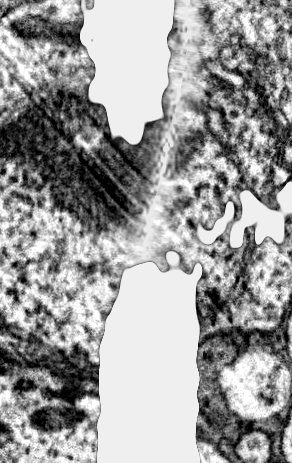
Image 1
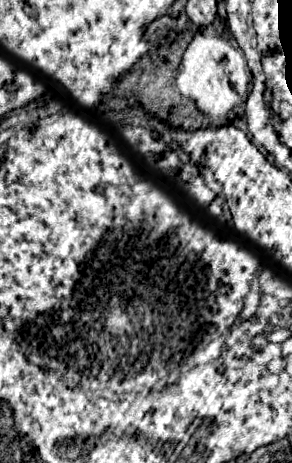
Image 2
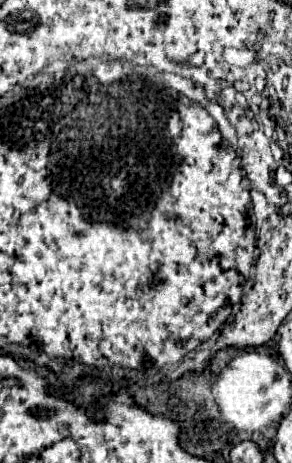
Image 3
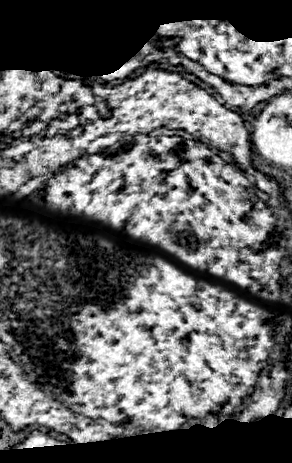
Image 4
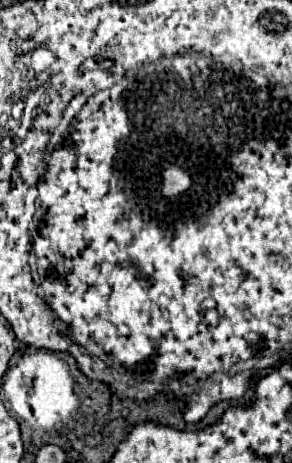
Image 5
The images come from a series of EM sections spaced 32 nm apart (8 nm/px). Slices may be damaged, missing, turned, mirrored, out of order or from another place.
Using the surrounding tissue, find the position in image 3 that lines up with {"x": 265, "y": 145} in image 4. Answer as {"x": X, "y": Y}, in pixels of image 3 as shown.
{"x": 242, "y": 364}

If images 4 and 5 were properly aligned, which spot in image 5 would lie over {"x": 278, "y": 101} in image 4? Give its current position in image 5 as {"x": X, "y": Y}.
{"x": 8, "y": 380}

